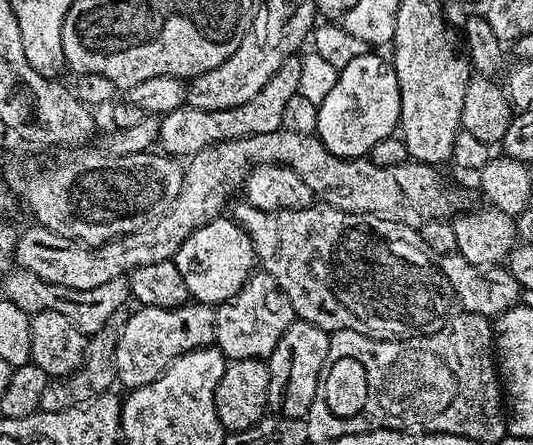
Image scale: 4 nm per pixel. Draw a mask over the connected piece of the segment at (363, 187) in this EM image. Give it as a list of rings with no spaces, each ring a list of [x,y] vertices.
[[[281,129],[265,132],[261,136],[225,140],[192,154],[183,172],[183,187],[177,200],[173,200],[171,207],[146,230],[102,242],[100,246],[89,246],[46,230],[44,226],[31,224],[17,240],[16,263],[54,286],[88,290],[101,288],[101,284],[109,284],[109,280],[130,275],[139,266],[172,261],[181,244],[185,244],[197,228],[220,217],[228,209],[229,203],[236,197],[235,189],[246,183],[251,167],[260,164],[288,166],[301,176],[301,180],[305,180],[305,184],[309,184],[312,195],[324,206],[354,214],[392,218],[408,228],[418,228],[434,218],[450,219],[463,202],[462,196],[453,187],[446,186],[434,171],[436,169],[426,162],[408,160],[381,168],[367,161],[366,157],[333,156],[333,152],[329,152],[315,134],[298,134]]]

